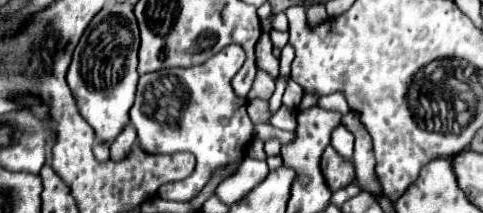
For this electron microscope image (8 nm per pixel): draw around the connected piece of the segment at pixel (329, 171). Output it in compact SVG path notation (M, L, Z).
M328 147L322 155L322 173L332 191L342 189L356 179L354 163L344 161L344 157L340 157L332 147Z

